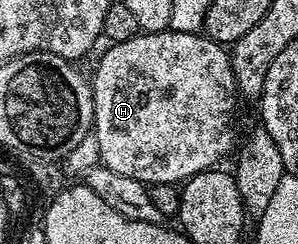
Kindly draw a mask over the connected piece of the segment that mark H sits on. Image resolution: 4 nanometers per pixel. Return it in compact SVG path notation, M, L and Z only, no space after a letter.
M167 29L159 33L139 32L134 35L109 47L91 74L93 137L99 144L102 165L113 172L149 186L155 183L179 184L191 175L216 167L220 163L218 161L234 149L232 110L239 87L232 57L220 43L200 33Z

